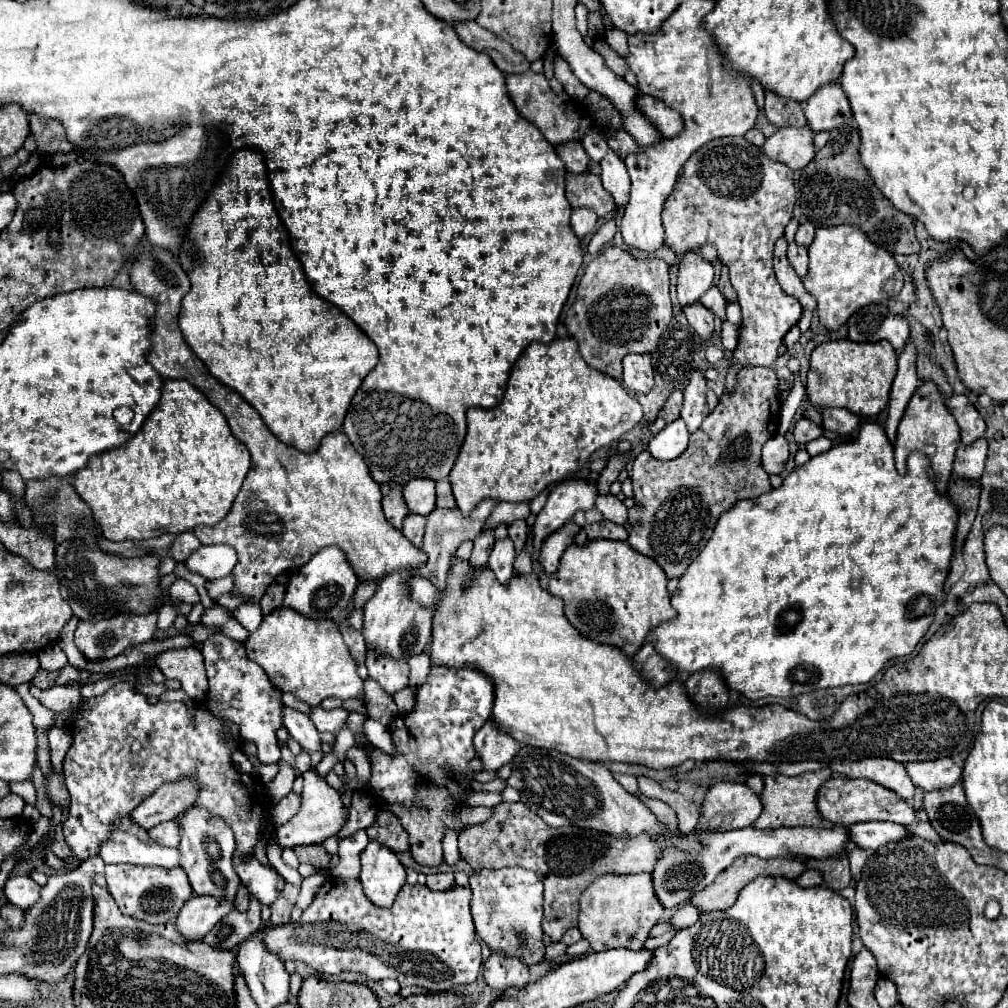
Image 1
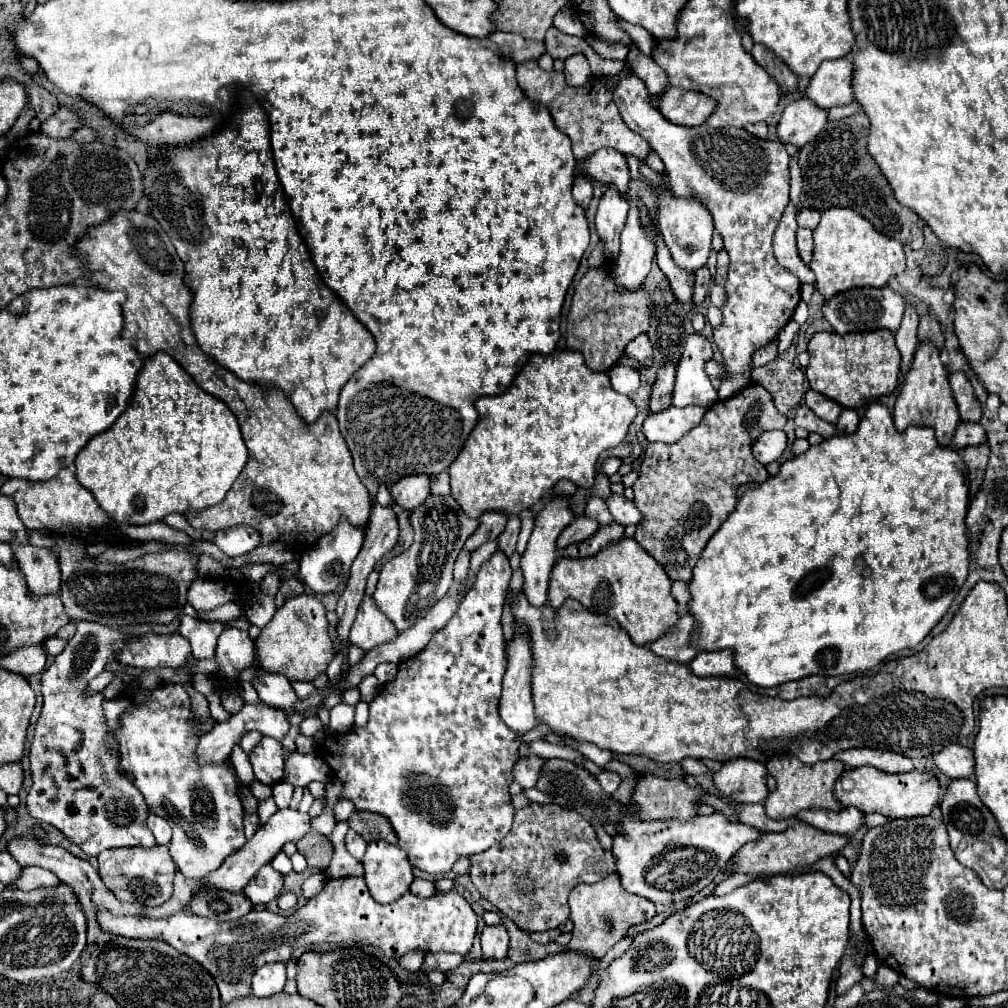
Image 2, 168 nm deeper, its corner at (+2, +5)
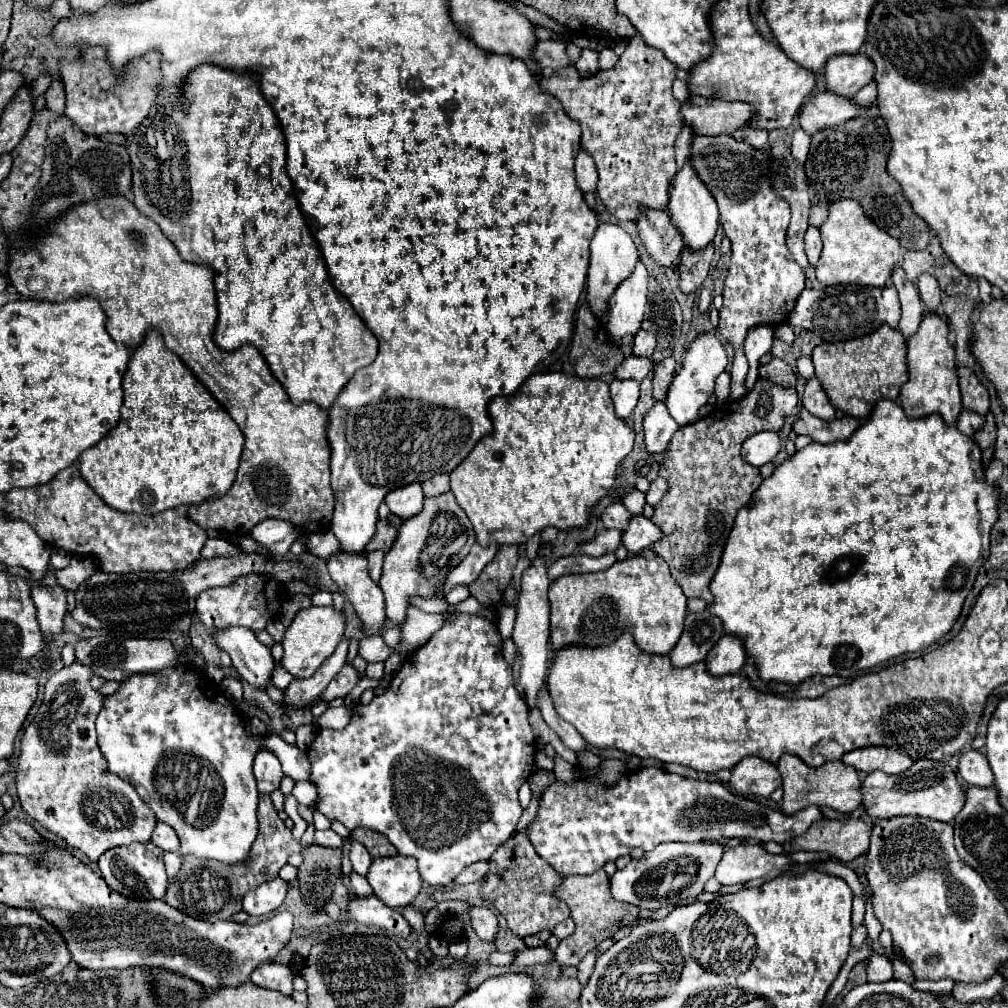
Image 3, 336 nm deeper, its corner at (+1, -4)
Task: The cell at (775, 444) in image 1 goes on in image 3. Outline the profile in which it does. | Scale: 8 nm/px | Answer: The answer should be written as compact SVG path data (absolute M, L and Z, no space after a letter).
M761 431L761 433L745 439L745 443L741 447L741 457L753 467L761 467L761 465L773 461L773 457L779 453L779 447L781 447L781 439L777 433Z

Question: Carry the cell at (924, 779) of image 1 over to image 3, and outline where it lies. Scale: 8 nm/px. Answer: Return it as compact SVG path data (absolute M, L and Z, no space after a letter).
M971 749L971 751L963 753L959 759L959 773L967 785L977 785L977 787L993 785L993 771L981 751Z

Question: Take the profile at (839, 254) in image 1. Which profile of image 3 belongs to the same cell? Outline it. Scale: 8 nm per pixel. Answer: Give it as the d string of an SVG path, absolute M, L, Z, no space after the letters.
M839 199L829 207L829 217L821 225L821 237L823 237L823 251L815 265L817 279L827 285L837 283L851 283L851 285L873 285L873 287L885 287L891 271L899 263L899 241L893 239L887 231L881 231L869 217L865 217L863 207L855 199Z

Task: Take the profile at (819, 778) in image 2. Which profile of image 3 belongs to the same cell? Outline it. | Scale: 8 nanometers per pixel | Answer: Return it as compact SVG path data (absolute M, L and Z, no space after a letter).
M783 755L777 761L777 769L783 777L783 807L785 815L793 815L807 805L827 805L839 813L853 813L861 805L861 781L855 767L843 761L829 761L821 767L809 767L795 755Z

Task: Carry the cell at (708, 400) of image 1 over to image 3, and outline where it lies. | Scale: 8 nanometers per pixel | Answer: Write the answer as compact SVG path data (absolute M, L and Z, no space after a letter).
M703 333L703 335L693 339L693 343L683 353L683 367L673 377L673 383L669 387L669 395L665 399L665 403L669 407L669 413L673 415L673 419L679 425L689 425L689 423L697 421L699 409L709 401L711 391L715 387L715 379L717 379L719 373L725 371L727 363L729 363L727 361L727 351L725 351L723 343L719 341L719 337L715 333Z

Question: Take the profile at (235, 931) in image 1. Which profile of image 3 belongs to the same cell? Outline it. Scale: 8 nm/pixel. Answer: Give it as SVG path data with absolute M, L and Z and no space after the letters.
M259 795L257 815L259 815L259 835L247 855L253 859L249 867L245 867L245 861L235 863L235 865L225 865L213 859L197 859L193 855L183 857L177 879L169 879L171 883L165 893L165 903L201 921L231 919L235 913L241 911L241 899L247 891L255 889L263 881L275 879L279 875L279 869L287 863L287 857L293 853L301 853L301 845L293 839L291 829L287 829L285 823L279 819L269 795Z

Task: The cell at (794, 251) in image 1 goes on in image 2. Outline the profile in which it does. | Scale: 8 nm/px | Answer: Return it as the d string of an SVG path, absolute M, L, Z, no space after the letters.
M798 228L798 232L796 232L796 246L798 246L800 260L804 264L808 264L810 258L812 258L812 248L814 248L814 244L812 244L812 230Z

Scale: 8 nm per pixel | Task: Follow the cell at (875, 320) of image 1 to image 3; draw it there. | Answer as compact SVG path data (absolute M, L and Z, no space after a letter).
M831 285L825 289L803 289L793 307L789 325L807 329L819 335L823 341L845 341L873 333L877 327L887 323L889 327L899 325L899 299L897 289L889 287L865 287L865 285Z

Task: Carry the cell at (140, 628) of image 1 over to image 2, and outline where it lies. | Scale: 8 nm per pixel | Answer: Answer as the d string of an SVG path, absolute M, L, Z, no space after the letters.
M76 622L76 634L70 638L64 652L54 660L50 668L42 672L42 696L44 696L44 708L36 722L32 748L30 748L30 770L32 770L32 788L28 792L28 812L38 822L52 824L54 828L62 830L72 842L76 842L88 856L98 856L104 850L112 848L128 848L128 846L156 846L156 840L152 832L146 826L148 818L148 806L144 802L144 796L132 782L128 782L126 776L120 776L116 772L116 758L108 754L106 746L102 742L104 736L104 714L102 714L102 696L82 696L82 690L86 684L98 676L106 662L114 658L116 650L124 646L126 634L120 630L114 630L110 626L92 624L92 622Z

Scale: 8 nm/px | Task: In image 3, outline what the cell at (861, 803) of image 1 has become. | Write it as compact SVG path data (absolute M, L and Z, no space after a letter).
M921 759L899 775L873 771L861 787L863 807L873 819L891 819L897 815L919 815L953 823L961 805L965 805L965 789L957 783L957 773L943 761Z

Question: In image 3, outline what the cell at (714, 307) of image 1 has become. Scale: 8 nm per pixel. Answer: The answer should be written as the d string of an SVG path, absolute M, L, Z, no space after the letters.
M709 243L709 247L701 251L689 251L689 247L681 249L681 271L677 273L679 273L679 289L685 295L695 293L705 281L711 267L713 253L715 253L713 243Z

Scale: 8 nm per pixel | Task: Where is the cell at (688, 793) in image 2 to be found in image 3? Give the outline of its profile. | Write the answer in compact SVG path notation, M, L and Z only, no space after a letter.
M645 767L631 775L623 775L617 783L605 785L595 783L585 777L563 783L555 781L549 785L539 797L539 809L535 819L527 825L527 837L533 843L533 849L541 859L545 859L557 873L561 875L591 875L601 869L609 861L617 861L623 855L629 855L631 849L639 847L643 851L653 851L659 843L679 841L679 843L701 843L701 841L715 841L723 847L731 839L759 839L759 841L777 841L787 843L795 835L805 833L811 823L821 819L821 811L813 807L805 807L799 813L785 815L779 809L769 805L761 805L755 799L739 797L729 791L719 781L701 781L689 779L675 773L669 773L661 767Z

